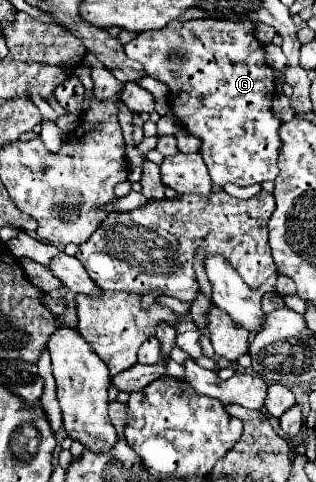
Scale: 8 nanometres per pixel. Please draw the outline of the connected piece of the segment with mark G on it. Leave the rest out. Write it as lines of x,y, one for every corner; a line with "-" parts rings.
175,20
167,24
167,28
137,34
135,40
125,44
125,54
131,60
137,60
147,76
153,76
169,86
171,110
177,114
183,128
201,140
199,154
203,156
211,180
217,186
251,186
277,178
277,156
281,148
277,130
281,122
271,112
275,78
271,66
265,62
263,46
255,38
255,24
229,20

